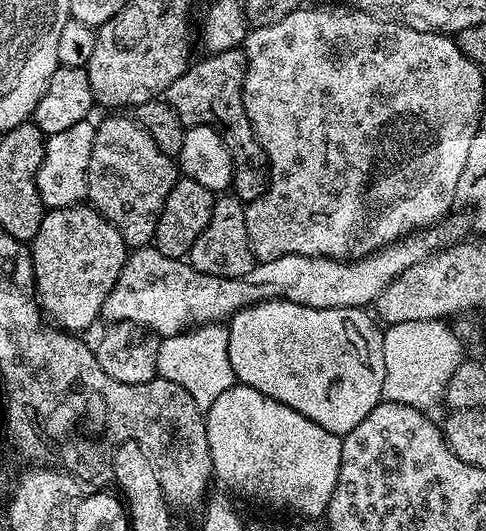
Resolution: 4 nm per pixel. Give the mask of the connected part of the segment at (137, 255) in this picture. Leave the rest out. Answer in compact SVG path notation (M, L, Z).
M155 246L135 249L125 259L116 285L104 303L103 319L155 330L161 337L178 336L197 326L219 324L236 312L263 300L289 300L311 308L364 308L410 266L417 257L373 254L360 260L330 260L326 256L279 256L253 263L245 276L222 278L202 274L180 258L164 256Z

